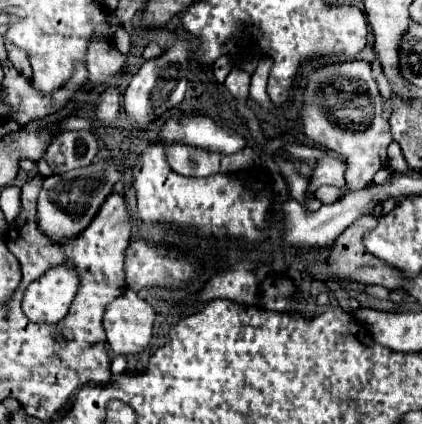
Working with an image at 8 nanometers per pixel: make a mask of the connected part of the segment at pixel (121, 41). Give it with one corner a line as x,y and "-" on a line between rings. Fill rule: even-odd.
122,25
116,29
114,43
116,43
116,47
124,47
124,49
120,49
122,53
130,53
130,47
132,47
132,43
130,43
130,35
128,35
128,31
126,31

